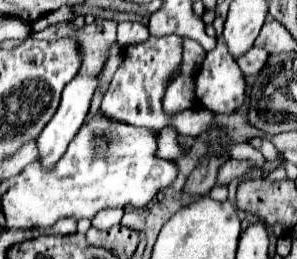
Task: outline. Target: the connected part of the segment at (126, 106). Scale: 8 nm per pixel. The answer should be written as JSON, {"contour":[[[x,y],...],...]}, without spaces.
{"contour":[[[150,36],[144,44],[130,46],[124,50],[124,62],[116,70],[108,92],[102,98],[100,114],[108,120],[142,126],[154,134],[160,134],[162,128],[174,128],[178,134],[184,136],[198,136],[200,132],[211,130],[215,114],[206,108],[194,108],[182,111],[174,116],[168,116],[162,108],[162,98],[168,84],[180,74],[182,64],[182,38],[180,36]]]}

